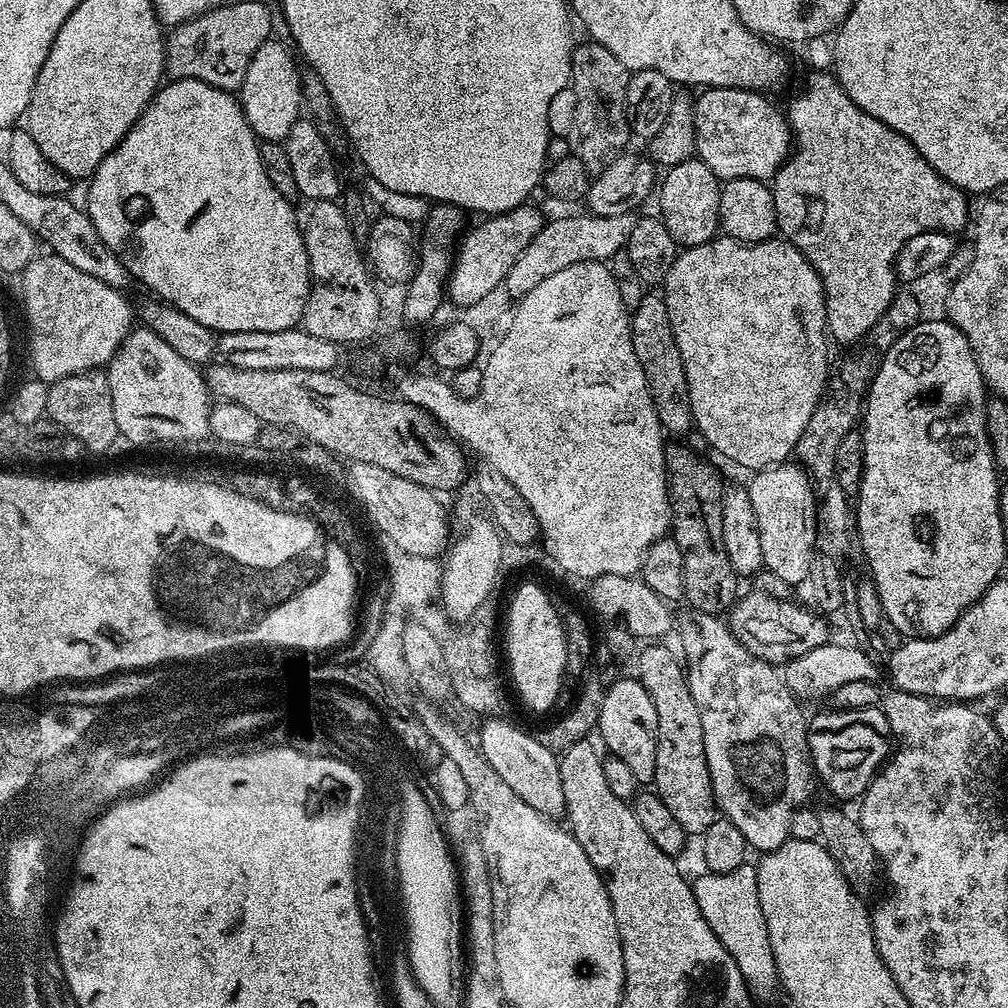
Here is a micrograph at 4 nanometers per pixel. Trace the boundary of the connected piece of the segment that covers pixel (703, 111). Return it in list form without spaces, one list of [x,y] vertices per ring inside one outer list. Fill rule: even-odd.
[[[710,88],[701,91],[700,96],[697,95],[693,103],[693,112],[695,114],[695,138],[696,138],[696,153],[697,159],[701,160],[704,165],[709,166],[710,170],[722,182],[725,180],[733,180],[734,178],[754,178],[755,180],[762,180],[765,182],[771,181],[776,172],[784,164],[784,162],[791,155],[791,150],[794,146],[791,128],[787,122],[785,113],[780,111],[769,100],[764,98],[763,93],[753,89],[744,88]]]

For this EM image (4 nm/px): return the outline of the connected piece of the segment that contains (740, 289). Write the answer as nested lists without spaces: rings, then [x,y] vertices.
[[[713,238],[702,246],[685,248],[677,255],[673,264],[662,277],[662,295],[666,302],[666,310],[670,314],[670,322],[674,330],[674,338],[678,342],[678,350],[682,354],[682,362],[686,370],[686,382],[692,407],[692,423],[695,431],[704,435],[704,440],[720,456],[725,456],[732,464],[740,468],[763,470],[774,464],[785,463],[795,453],[796,444],[802,438],[802,430],[808,428],[810,418],[825,395],[824,383],[830,380],[830,364],[828,368],[828,344],[830,337],[826,331],[826,302],[824,287],[820,276],[794,245],[783,238],[763,240],[757,244],[742,244],[731,238]]]

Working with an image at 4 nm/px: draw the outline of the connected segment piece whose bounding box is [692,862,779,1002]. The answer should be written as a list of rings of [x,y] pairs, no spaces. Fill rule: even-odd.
[[[745,862],[730,874],[704,872],[693,881],[693,892],[702,916],[715,932],[729,956],[735,961],[744,976],[748,993],[757,1001],[768,1001],[779,989],[779,976],[770,948],[769,934],[758,900],[756,867]]]

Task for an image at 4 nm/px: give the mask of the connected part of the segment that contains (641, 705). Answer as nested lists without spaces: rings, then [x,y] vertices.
[[[639,680],[607,685],[604,701],[600,704],[599,732],[609,748],[607,751],[630,766],[630,774],[634,774],[637,785],[648,786],[653,783],[658,714],[650,694],[646,694]]]

